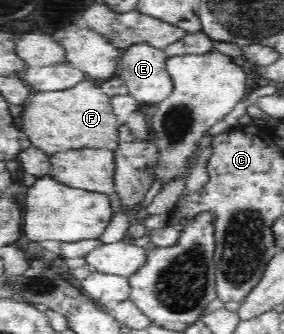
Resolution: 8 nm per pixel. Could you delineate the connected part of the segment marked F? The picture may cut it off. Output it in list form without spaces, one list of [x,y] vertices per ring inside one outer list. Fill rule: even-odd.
[[[86,79],[68,87],[68,90],[56,92],[32,90],[30,102],[25,104],[26,108],[21,112],[21,131],[26,134],[33,147],[44,151],[47,155],[80,147],[112,151],[117,145],[118,119],[113,113],[110,99],[111,96],[108,96],[98,85]],[[56,120],[58,120],[58,130],[54,130]]]

